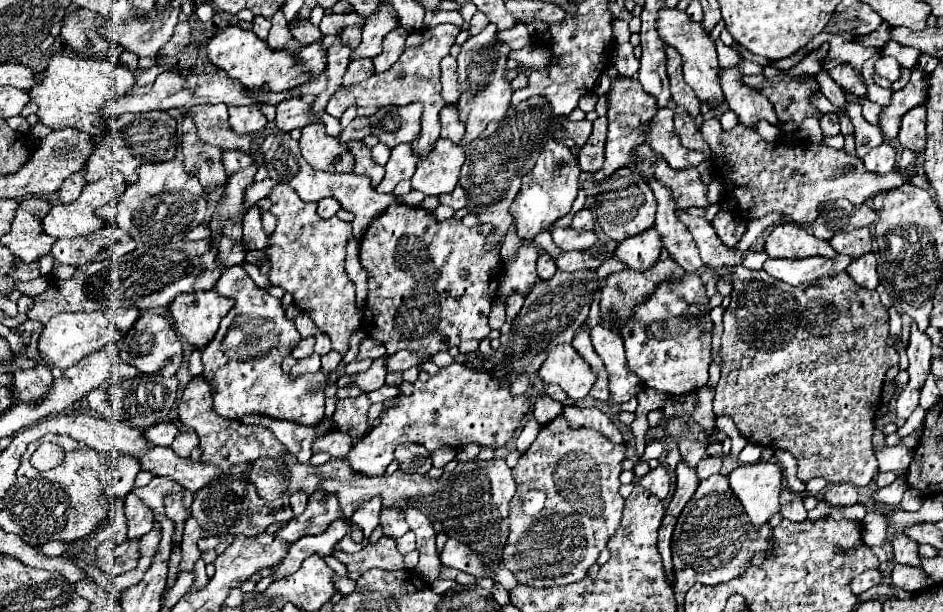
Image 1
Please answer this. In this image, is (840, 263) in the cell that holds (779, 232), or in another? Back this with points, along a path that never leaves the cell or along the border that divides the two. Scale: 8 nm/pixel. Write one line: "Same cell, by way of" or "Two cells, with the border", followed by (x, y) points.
Two cells, with the border (769, 258), (786, 258), (789, 260), (798, 260), (815, 256), (836, 258), (837, 254)

